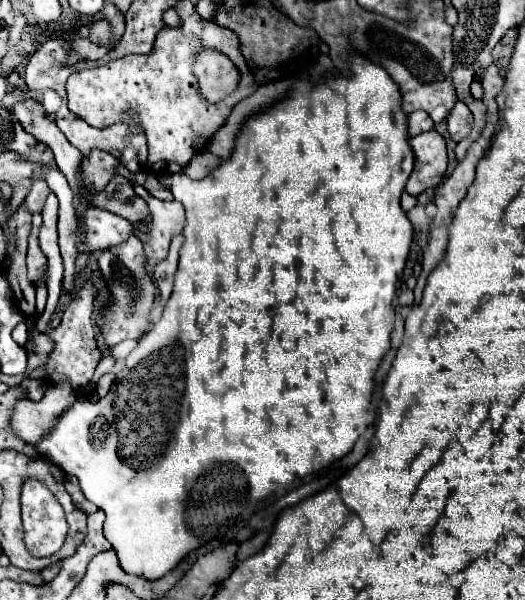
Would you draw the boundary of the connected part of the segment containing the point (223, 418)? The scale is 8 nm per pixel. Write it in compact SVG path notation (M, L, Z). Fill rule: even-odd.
M352 53L346 71L326 75L324 79L312 83L310 79L294 77L284 99L250 115L242 123L232 155L204 179L192 181L184 175L172 175L168 179L174 199L186 209L186 241L180 251L174 291L160 321L126 357L106 397L98 403L90 403L88 399L76 401L34 445L40 457L52 461L68 475L76 475L86 499L106 513L104 535L118 553L122 569L132 575L156 579L172 571L186 553L244 521L256 503L276 489L284 473L306 477L350 453L360 433L374 419L370 409L374 373L390 349L394 309L400 293L398 273L404 271L414 233L412 223L400 207L400 195L414 169L414 153L408 143L408 115L402 109L400 87L378 63L368 61L360 53Z

